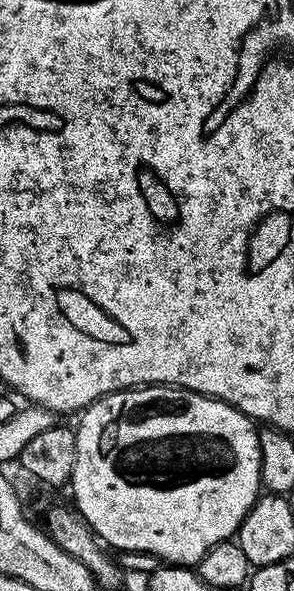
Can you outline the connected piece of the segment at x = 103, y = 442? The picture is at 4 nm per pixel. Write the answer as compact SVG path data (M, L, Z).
M167 385L137 387L130 391L116 391L112 395L103 395L101 399L87 408L79 419L80 424L75 424L74 427L78 445L78 461L74 461L74 473L70 484L70 491L76 494L74 507L80 512L80 518L92 528L93 532L109 548L114 547L112 549L117 552L141 551L156 555L159 560L168 565L199 564L201 557L210 549L214 549L214 545L229 542L239 532L246 513L250 513L250 509L262 494L260 431L257 424L242 414L238 408L222 402L221 399L214 399L210 395L200 395L196 391L185 391L183 387Z

